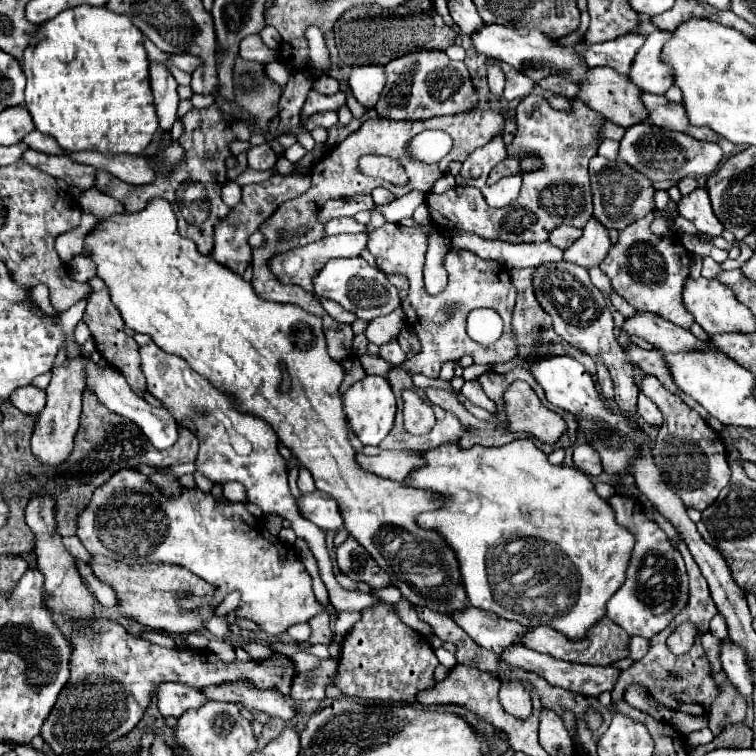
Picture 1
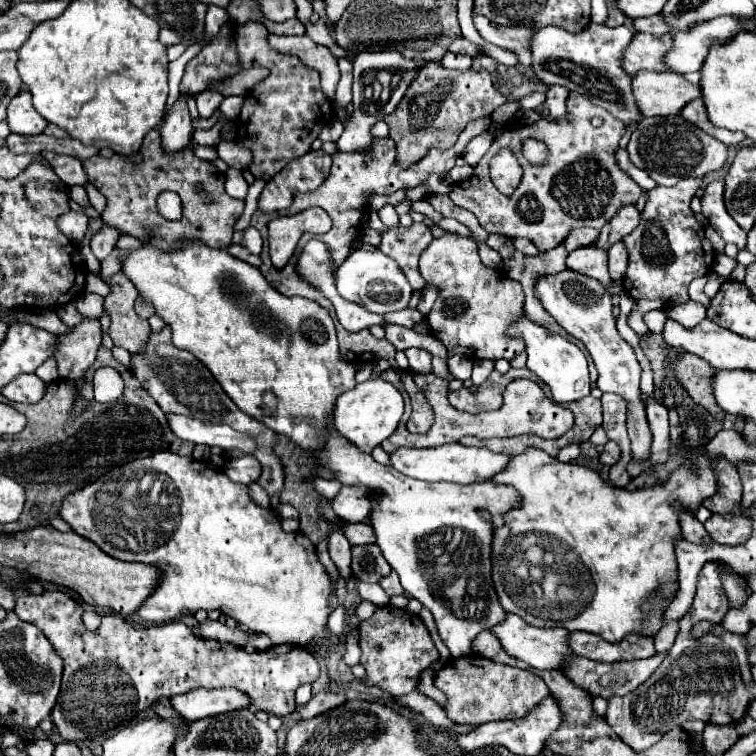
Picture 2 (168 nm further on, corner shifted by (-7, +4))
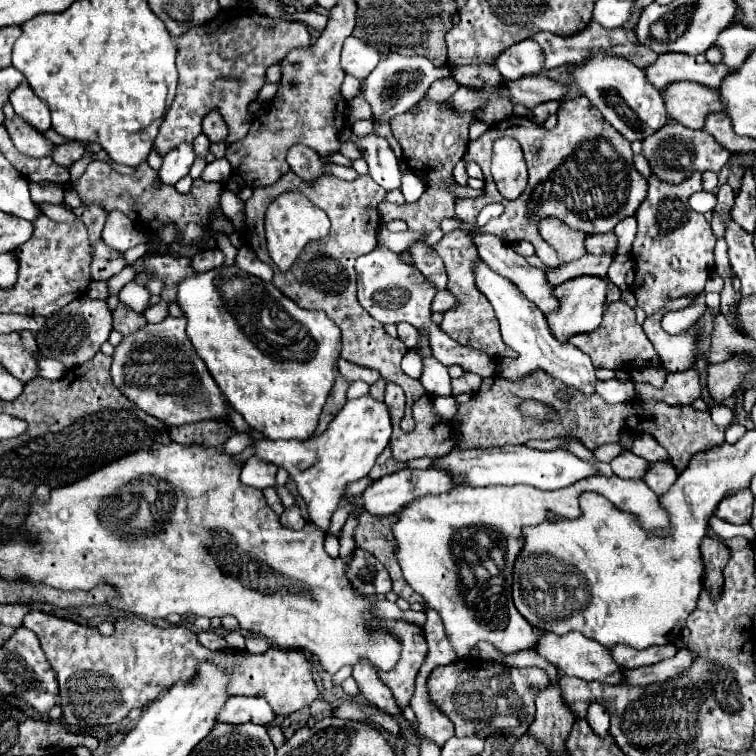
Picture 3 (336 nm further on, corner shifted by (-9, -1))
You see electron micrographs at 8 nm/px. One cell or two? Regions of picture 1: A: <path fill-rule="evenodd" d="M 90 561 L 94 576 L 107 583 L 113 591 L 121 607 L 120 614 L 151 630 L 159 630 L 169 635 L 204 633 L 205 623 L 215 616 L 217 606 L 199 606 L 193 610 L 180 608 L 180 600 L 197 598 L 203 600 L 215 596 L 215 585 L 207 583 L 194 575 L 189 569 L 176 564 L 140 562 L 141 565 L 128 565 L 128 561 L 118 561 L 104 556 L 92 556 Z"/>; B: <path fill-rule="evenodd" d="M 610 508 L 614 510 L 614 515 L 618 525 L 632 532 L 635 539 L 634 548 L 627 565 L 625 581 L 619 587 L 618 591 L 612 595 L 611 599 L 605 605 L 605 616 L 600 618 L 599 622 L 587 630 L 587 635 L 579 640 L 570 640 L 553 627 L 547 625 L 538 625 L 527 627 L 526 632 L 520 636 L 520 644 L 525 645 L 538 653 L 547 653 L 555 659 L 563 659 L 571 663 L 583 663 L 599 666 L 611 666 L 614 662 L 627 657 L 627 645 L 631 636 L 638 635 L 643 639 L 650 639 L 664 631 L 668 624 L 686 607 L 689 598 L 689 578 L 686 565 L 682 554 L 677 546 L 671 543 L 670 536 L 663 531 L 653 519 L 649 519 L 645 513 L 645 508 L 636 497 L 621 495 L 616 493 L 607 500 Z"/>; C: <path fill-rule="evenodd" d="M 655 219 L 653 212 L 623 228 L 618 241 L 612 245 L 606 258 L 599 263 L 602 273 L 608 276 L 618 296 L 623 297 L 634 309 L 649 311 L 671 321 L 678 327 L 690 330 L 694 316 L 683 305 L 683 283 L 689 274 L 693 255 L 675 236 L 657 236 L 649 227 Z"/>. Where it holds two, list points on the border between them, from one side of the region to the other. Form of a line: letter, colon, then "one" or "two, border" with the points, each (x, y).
A: one
B: two, border (605, 616), (619, 625), (630, 636)
C: one

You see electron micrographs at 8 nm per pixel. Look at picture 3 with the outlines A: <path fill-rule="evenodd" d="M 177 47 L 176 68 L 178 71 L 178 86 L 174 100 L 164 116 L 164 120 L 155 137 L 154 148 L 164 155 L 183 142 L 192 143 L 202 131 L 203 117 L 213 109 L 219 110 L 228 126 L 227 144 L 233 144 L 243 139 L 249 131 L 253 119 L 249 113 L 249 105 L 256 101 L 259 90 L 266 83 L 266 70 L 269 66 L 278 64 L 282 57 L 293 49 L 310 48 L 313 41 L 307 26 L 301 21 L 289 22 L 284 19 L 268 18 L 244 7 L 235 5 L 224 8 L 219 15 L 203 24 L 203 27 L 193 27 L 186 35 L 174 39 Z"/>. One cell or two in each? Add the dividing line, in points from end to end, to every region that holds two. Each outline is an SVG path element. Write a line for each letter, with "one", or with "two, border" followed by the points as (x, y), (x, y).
A: one

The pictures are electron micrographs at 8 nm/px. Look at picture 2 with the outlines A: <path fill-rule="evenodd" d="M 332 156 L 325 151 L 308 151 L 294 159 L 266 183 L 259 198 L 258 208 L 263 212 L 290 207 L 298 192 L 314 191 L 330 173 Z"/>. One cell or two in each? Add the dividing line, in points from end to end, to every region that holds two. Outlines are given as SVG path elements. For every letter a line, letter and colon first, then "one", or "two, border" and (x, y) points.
A: one

